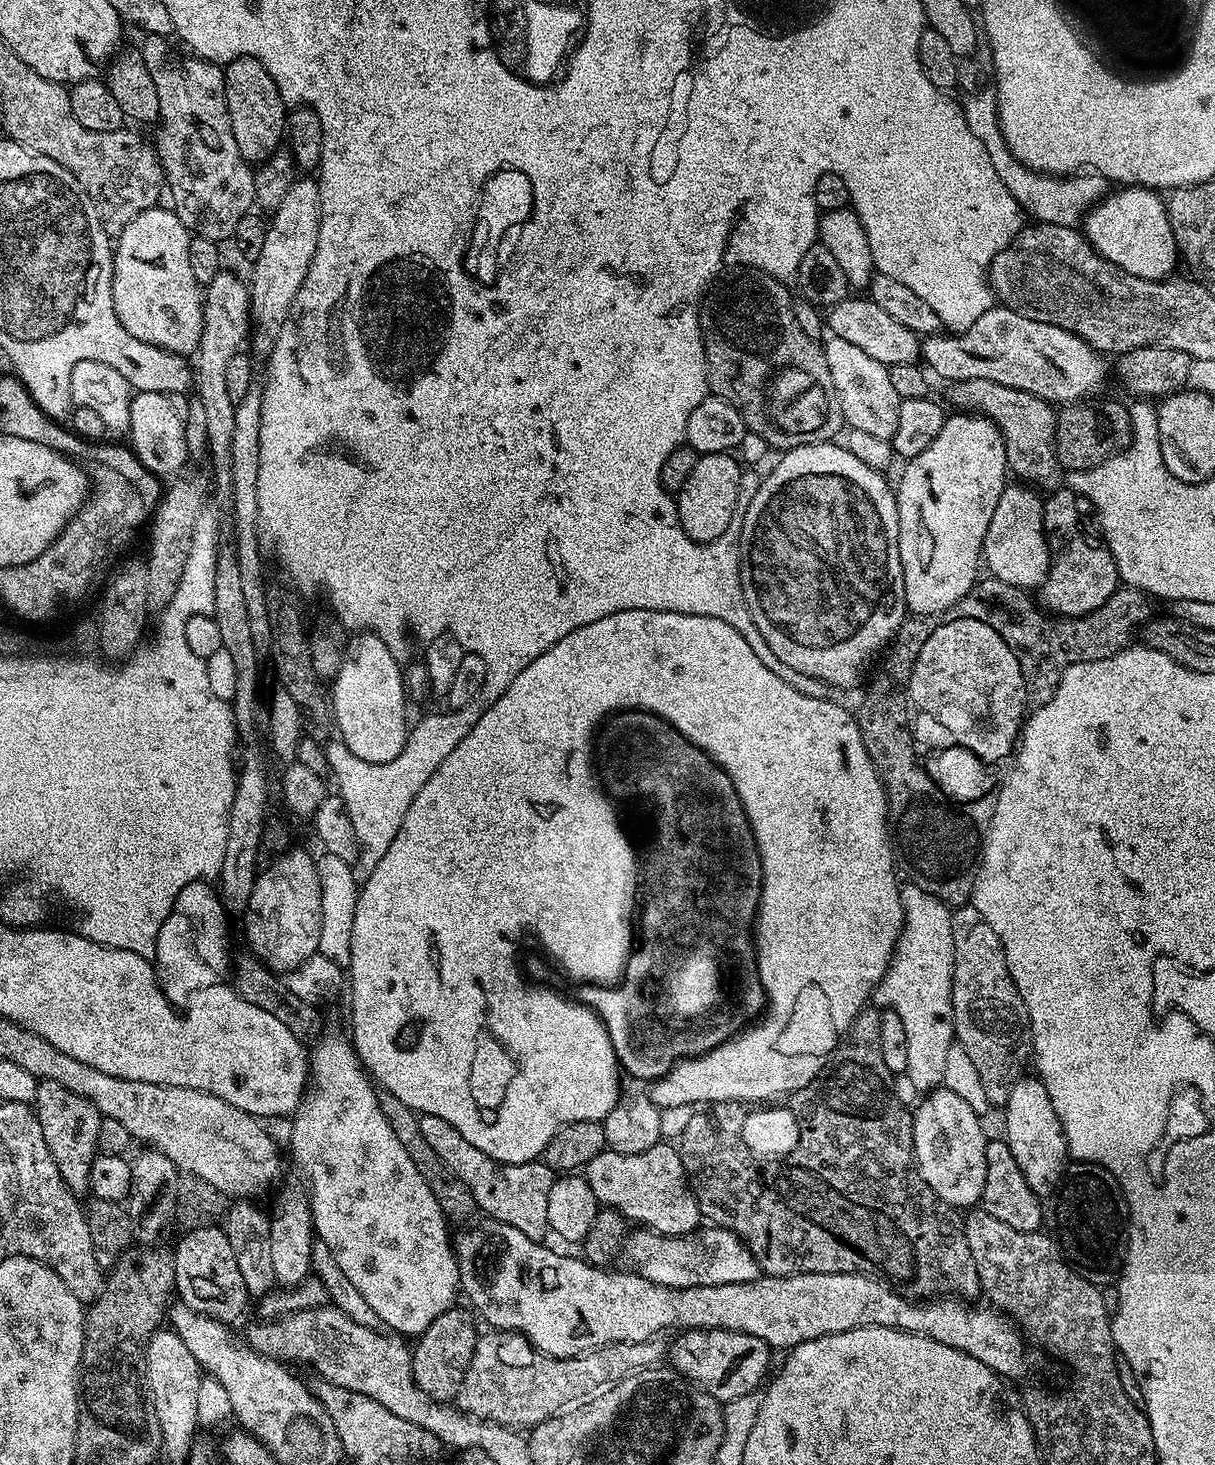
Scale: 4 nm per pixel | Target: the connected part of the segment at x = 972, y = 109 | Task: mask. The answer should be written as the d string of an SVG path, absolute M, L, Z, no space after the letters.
M968 70L960 72L957 87L958 92L962 94L960 105L967 125L973 131L974 136L980 138L986 146L987 152L991 154L994 170L1029 217L1039 223L1073 227L1107 195L1110 184L1100 173L1084 172L1066 175L1045 173L1019 160L1004 136L999 115L999 95L995 87L990 86L986 91L978 89L975 74Z

